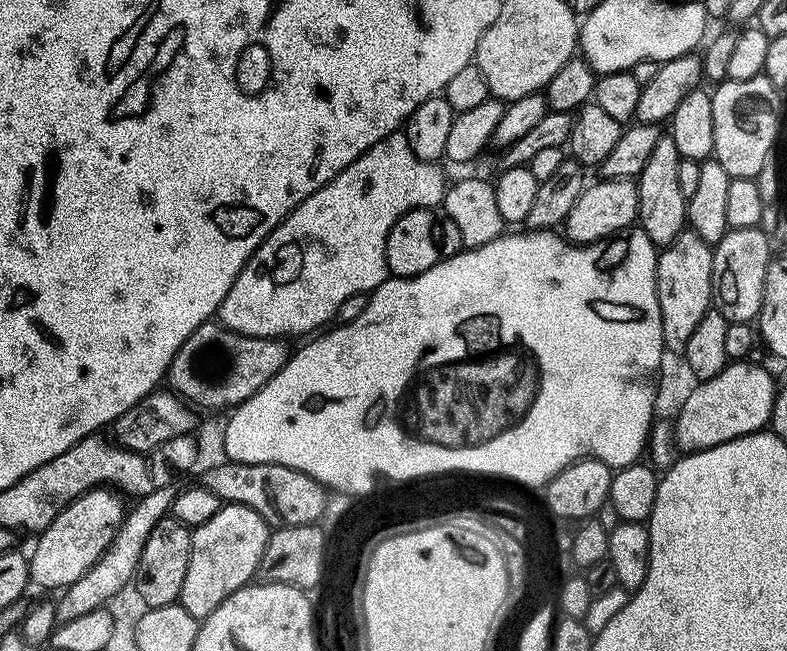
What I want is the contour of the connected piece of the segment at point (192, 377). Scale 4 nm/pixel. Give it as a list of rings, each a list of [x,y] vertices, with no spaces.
[[[209,322],[198,326],[194,334],[182,342],[182,346],[174,354],[172,365],[166,377],[171,391],[193,409],[205,408],[208,412],[220,412],[223,408],[235,409],[246,403],[252,395],[274,374],[278,374],[286,366],[290,355],[285,341],[270,336],[247,336],[234,332],[219,322]]]

